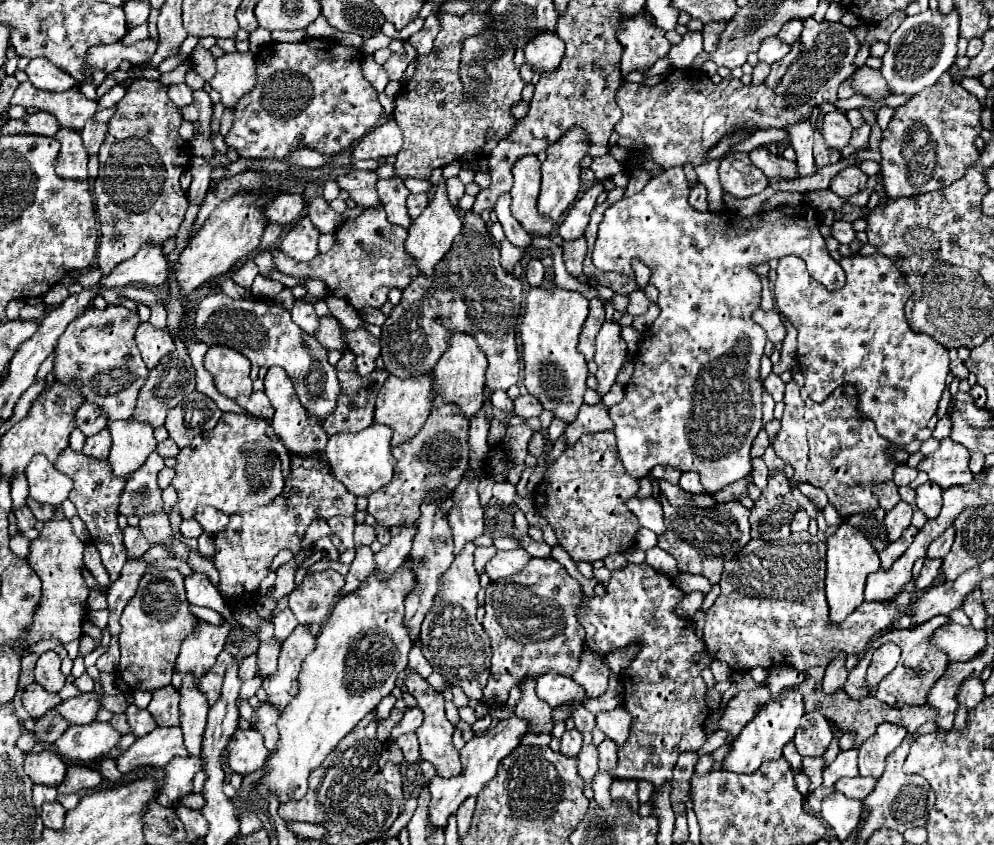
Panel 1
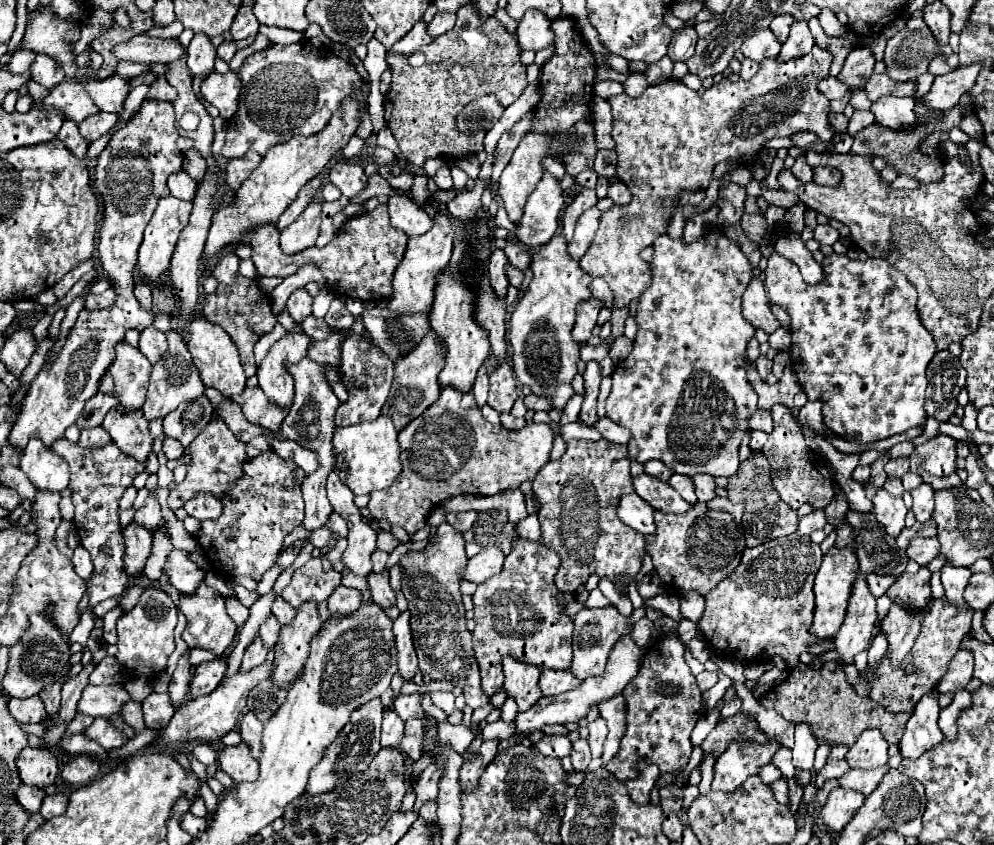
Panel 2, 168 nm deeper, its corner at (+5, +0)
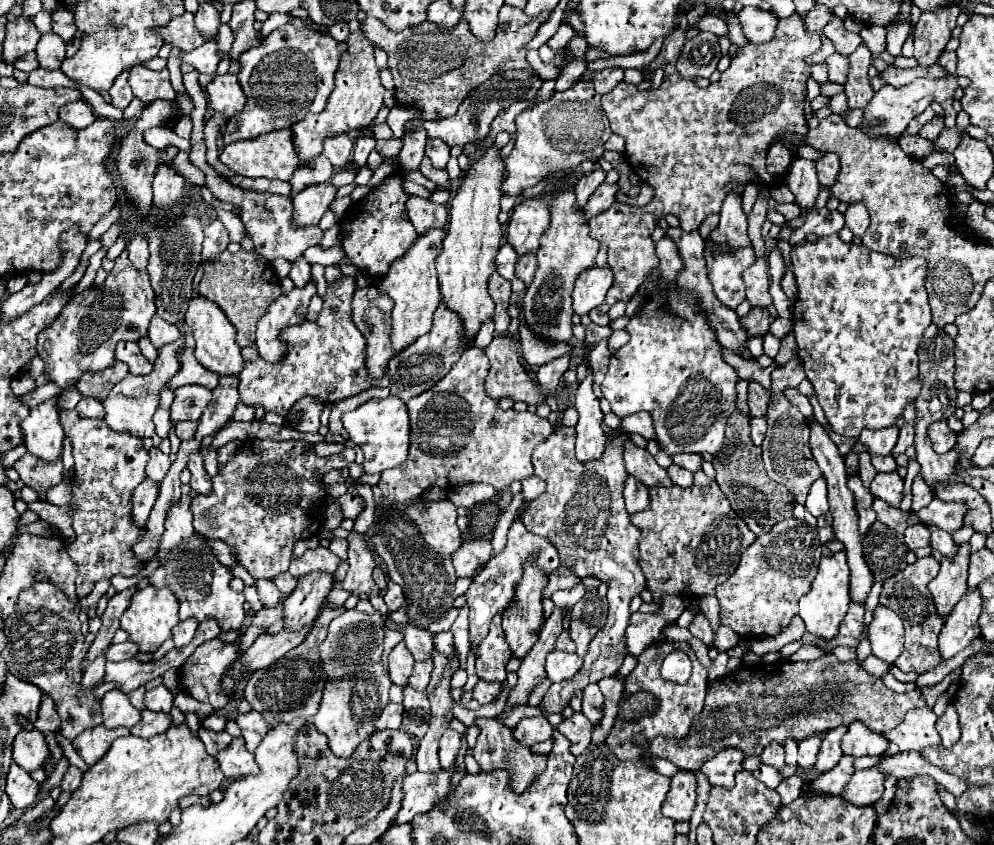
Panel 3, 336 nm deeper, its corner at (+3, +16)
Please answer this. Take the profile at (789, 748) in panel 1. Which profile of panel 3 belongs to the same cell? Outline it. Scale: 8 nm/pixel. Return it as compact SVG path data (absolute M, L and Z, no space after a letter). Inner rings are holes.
M777 742L769 744L769 748L765 748L765 752L761 754L761 762L781 770L785 766L785 750L783 750L783 746L777 744Z

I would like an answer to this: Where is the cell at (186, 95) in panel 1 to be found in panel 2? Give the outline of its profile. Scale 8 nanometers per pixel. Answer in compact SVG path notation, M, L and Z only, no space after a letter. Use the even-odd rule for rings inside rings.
M157 76L147 92L147 100L165 100L165 102L173 102L175 100L175 88L171 88L171 84L167 84L165 76Z

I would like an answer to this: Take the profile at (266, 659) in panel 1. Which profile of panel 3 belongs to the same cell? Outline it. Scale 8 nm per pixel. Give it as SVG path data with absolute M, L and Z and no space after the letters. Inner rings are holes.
M257 580L255 586L257 586L259 598L261 598L261 602L263 602L265 608L271 608L271 606L275 606L281 600L281 592L277 590L277 586L273 582L269 582L269 580Z

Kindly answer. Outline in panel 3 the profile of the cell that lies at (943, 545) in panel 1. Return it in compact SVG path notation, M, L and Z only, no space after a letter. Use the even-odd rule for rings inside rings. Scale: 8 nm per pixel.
M917 522L917 524L913 524L913 526L909 526L909 528L905 530L905 544L907 544L911 550L917 550L917 548L929 546L929 536L931 536L929 528L927 528L925 524Z

